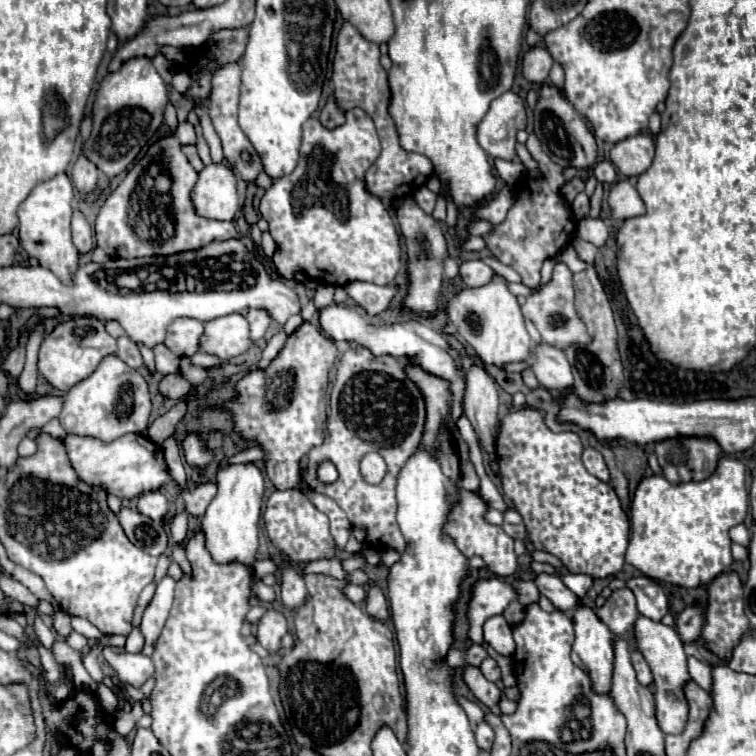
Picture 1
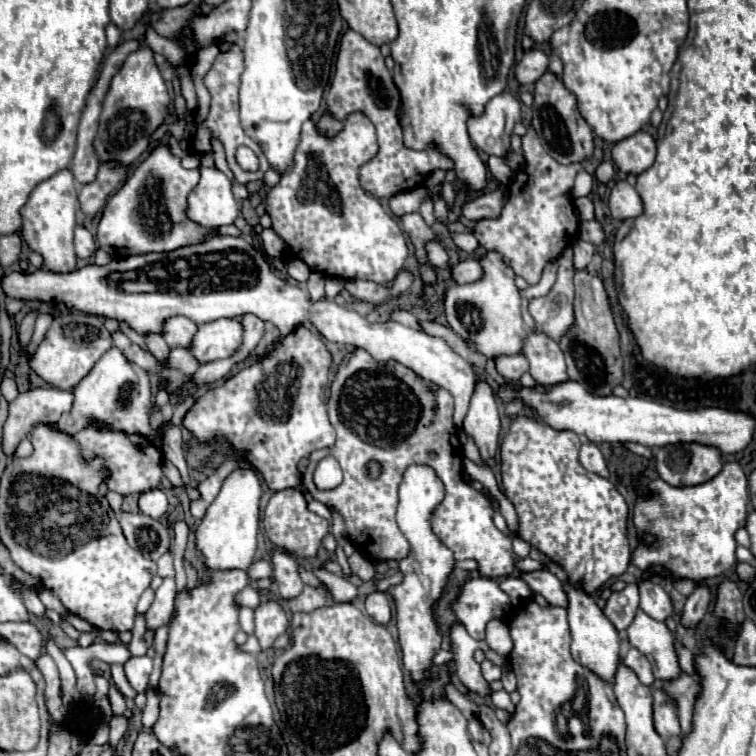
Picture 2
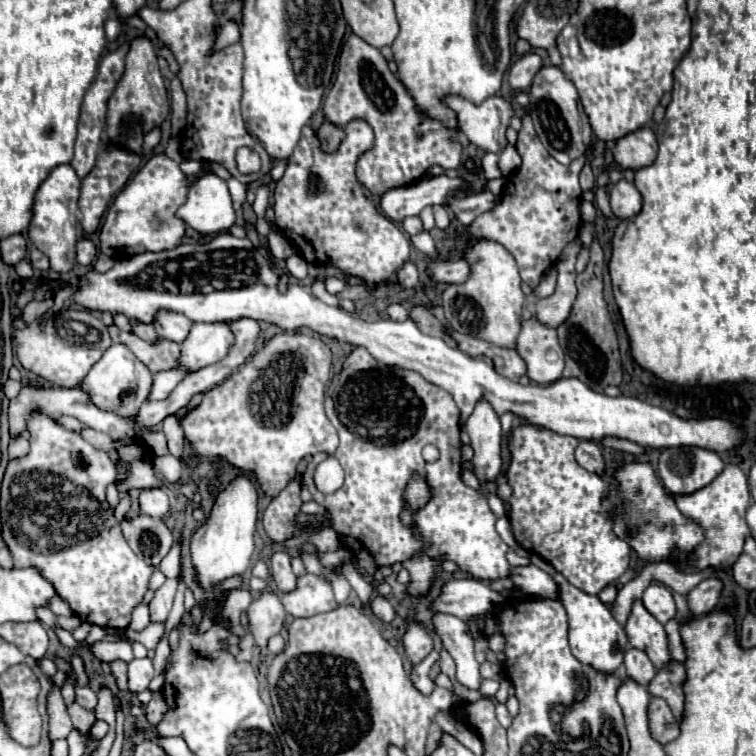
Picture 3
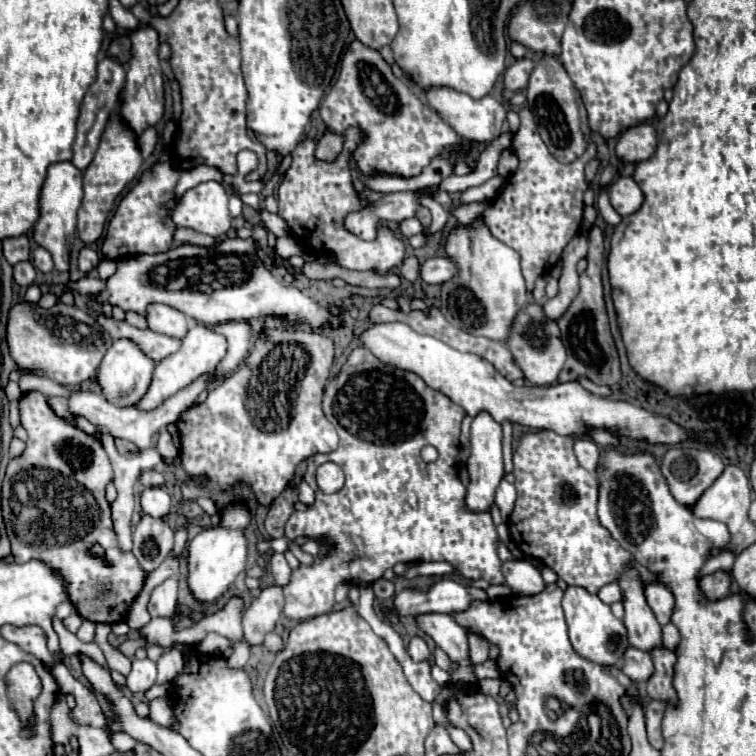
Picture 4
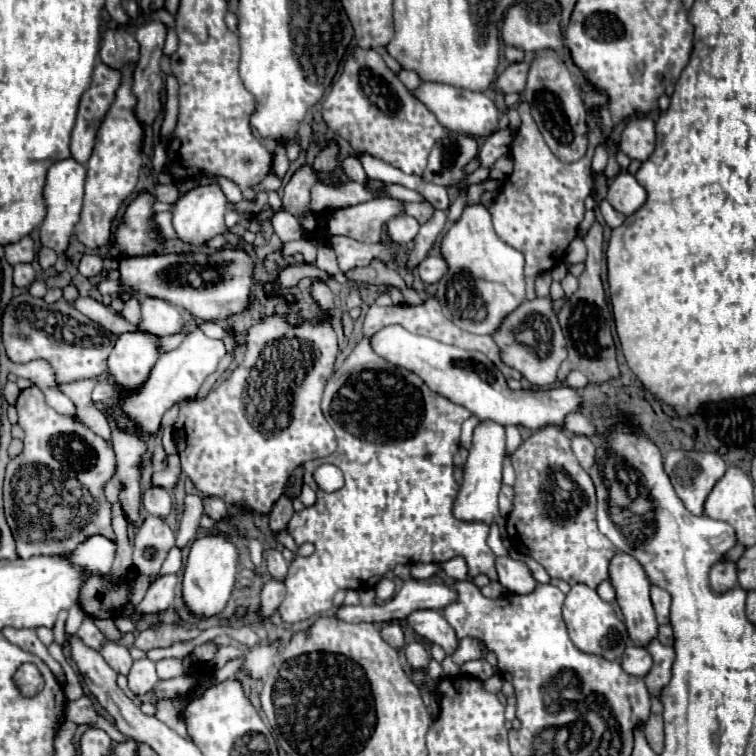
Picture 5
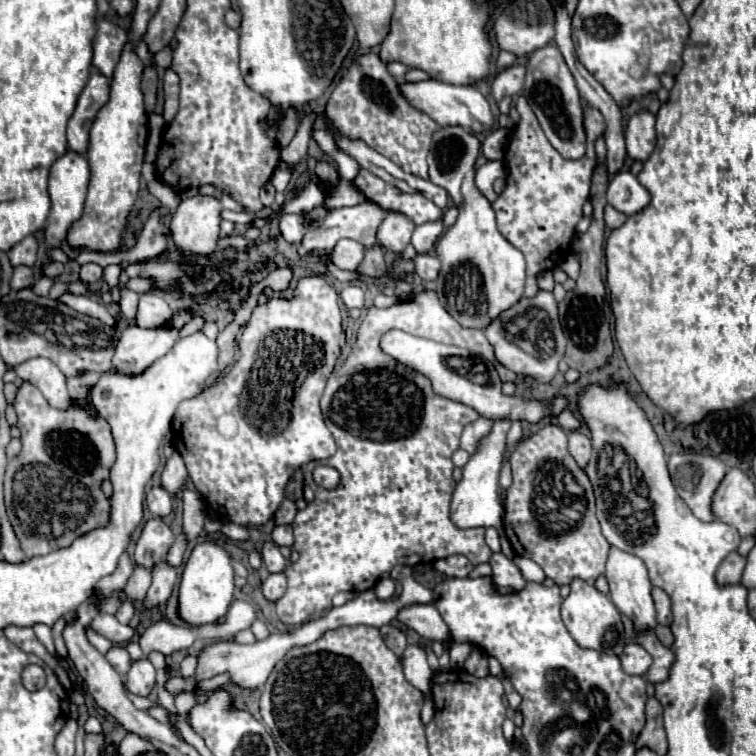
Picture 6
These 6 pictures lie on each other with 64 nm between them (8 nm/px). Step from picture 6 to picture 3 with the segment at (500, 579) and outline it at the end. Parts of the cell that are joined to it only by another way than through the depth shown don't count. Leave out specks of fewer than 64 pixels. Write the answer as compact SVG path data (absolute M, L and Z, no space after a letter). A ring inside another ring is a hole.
M534 564L522 566L522 568L512 568L510 578L514 580L514 584L518 584L518 588L522 588L530 596L560 600L558 584L554 582L554 578Z

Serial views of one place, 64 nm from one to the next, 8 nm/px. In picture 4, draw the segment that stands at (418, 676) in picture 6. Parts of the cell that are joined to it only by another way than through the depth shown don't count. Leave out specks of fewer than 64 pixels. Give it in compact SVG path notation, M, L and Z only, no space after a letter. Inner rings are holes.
M412 636L412 638L410 638L408 654L410 654L410 658L412 658L414 662L420 662L420 660L426 660L426 658L432 656L428 644L426 644L424 638L420 638L420 636Z

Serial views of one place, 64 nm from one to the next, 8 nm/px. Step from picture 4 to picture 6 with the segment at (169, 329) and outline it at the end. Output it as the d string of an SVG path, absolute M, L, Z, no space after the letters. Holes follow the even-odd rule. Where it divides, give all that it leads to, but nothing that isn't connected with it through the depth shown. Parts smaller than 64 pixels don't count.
M146 292L140 296L136 326L140 328L168 328L172 324L174 310L156 292Z

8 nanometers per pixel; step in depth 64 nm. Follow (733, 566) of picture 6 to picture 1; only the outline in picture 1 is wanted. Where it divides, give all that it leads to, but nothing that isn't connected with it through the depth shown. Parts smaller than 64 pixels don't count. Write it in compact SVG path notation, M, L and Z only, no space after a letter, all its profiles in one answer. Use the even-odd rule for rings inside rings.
M688 606L678 618L676 618L676 630L684 644L692 644L700 638L702 632L702 610L698 606Z

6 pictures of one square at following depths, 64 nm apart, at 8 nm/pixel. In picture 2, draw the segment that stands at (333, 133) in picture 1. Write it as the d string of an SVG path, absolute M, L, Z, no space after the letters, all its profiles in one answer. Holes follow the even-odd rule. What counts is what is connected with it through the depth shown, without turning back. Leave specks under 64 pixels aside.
M362 112L348 114L344 128L332 138L322 136L312 120L308 120L302 126L302 140L296 150L294 168L286 172L272 190L268 190L264 204L266 214L272 220L272 230L288 244L290 256L306 262L310 270L316 270L328 278L340 280L360 278L376 284L392 282L396 274L402 270L404 260L408 256L404 234L382 204L362 190L358 180L358 170L376 154L378 154L376 128Z

